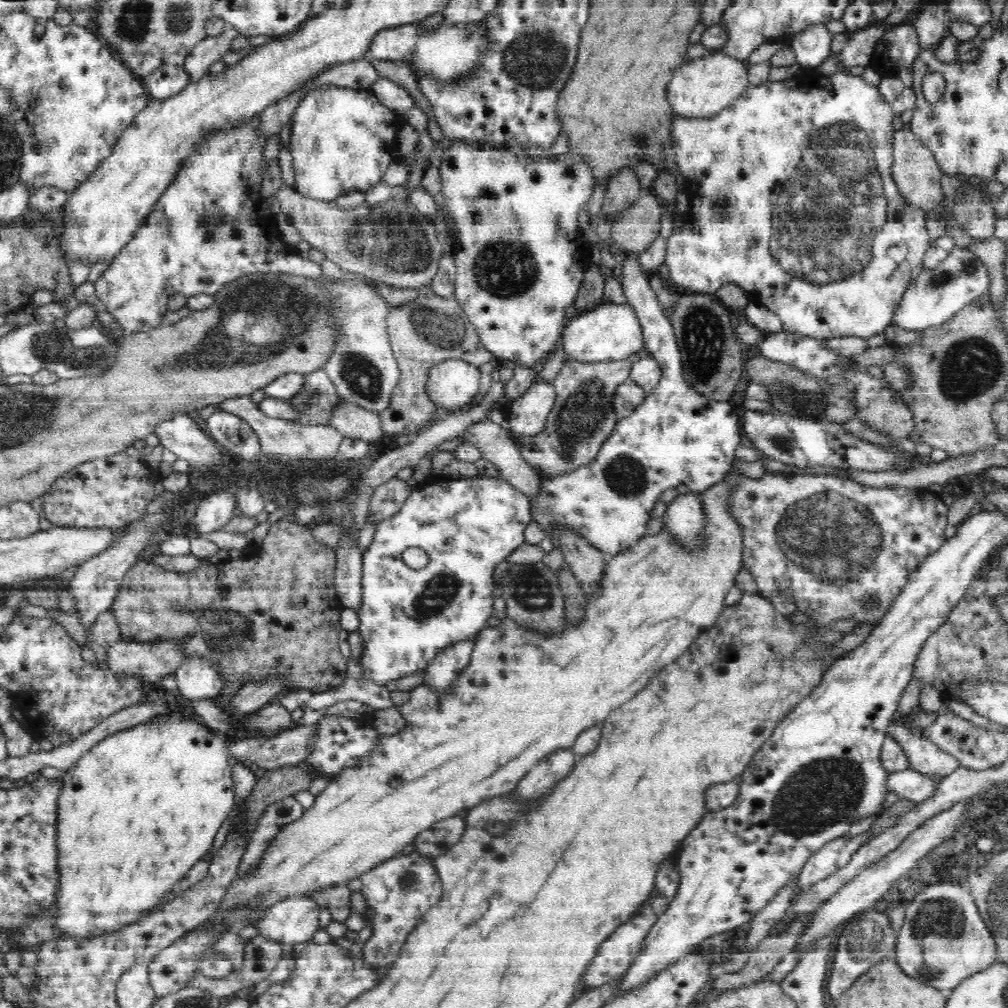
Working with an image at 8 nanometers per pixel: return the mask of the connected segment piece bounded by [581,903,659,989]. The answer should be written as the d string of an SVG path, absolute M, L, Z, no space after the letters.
M650 903L645 904L635 913L630 920L621 924L602 944L600 944L595 957L588 963L584 974L581 977L582 986L584 989L595 989L601 985L605 985L618 977L622 977L624 972L628 970L628 966L632 964L632 960L639 955L640 946L644 939L647 938L648 932L652 926L656 924L659 916L654 913Z

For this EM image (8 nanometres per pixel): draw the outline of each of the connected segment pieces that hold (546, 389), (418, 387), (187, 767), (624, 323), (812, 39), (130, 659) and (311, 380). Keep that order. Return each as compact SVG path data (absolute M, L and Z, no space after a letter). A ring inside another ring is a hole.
M536 374L534 386L508 407L502 406L504 418L511 432L520 435L538 435L547 426L547 418L555 408L556 389Z
M431 291L426 296L416 298L416 302L390 309L387 334L396 362L400 363L400 388L396 390L392 412L384 412L384 416L381 416L381 429L396 437L400 434L415 437L418 430L424 431L424 426L438 412L438 407L427 395L427 380L439 363L454 359L479 367L493 362L495 358L481 343L479 334L454 298L442 298Z
M179 713L158 715L144 724L106 736L104 740L96 742L96 746L92 746L88 752L84 752L84 756L61 777L62 788L58 798L56 833L58 882L54 900L58 916L56 922L53 922L53 930L58 928L65 938L86 940L122 930L142 920L142 916L156 911L164 896L172 890L172 886L180 882L186 876L186 872L212 848L214 836L218 834L222 822L232 816L232 808L237 806L235 784L232 781L232 769L231 765L228 765L228 757L226 738Z
M605 300L593 310L569 315L561 341L564 344L566 360L587 364L622 362L644 346L643 331L635 310L628 302L612 304Z
M825 24L804 28L793 37L792 50L803 73L818 72L818 68L831 56L832 40L833 36Z
M118 640L108 647L106 667L114 675L129 674L152 687L168 674L174 674L185 657L177 643L129 643Z
M325 370L302 375L304 388L296 396L288 398L288 404L298 411L298 416L290 421L312 425L328 424L333 407L346 400L337 394Z

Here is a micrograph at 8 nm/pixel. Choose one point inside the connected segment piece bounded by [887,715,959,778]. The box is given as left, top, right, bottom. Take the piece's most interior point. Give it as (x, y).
(924, 756)

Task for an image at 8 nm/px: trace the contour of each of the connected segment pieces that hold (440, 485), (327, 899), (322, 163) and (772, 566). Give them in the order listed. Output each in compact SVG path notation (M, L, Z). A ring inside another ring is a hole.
M477 475L466 479L442 477L442 482L439 481L439 477L441 476L433 477L412 490L400 512L381 522L377 527L374 540L363 555L363 598L362 604L360 604L360 608L357 611L360 619L357 631L361 634L364 642L364 657L360 664L363 678L371 680L373 683L385 685L386 683L403 679L404 676L418 674L420 671L425 671L431 664L431 661L448 646L456 644L458 640L475 640L478 638L478 634L488 627L486 620L490 620L494 616L494 590L497 589L496 582L490 582L490 580L494 580L494 566L500 564L504 558L511 558L512 554L526 544L524 530L532 521L531 504L528 502L528 497L514 485L502 478L495 478L493 475ZM412 547L418 547L428 554L430 561L427 566L424 566L422 569L414 569L403 563L402 554L407 548Z
M336 884L336 886L328 886L324 890L316 890L308 896L315 900L320 908L328 909L333 920L344 923L350 916L351 892L346 884Z
M324 86L308 91L291 118L292 140L287 146L295 169L296 191L318 202L334 203L342 194L368 192L377 186L388 166L397 160L399 116L378 101L370 90Z
M765 471L761 479L744 478L742 486L730 496L730 504L734 506L735 517L743 528L743 567L753 576L758 587L758 595L764 599L791 598L796 610L804 612L814 624L834 624L836 620L850 618L858 624L878 624L892 607L899 595L907 587L911 572L916 571L927 559L935 554L947 538L944 530L948 523L948 505L940 495L927 489L912 488L872 488L862 486L850 479L842 479L836 475L800 475L784 472Z

